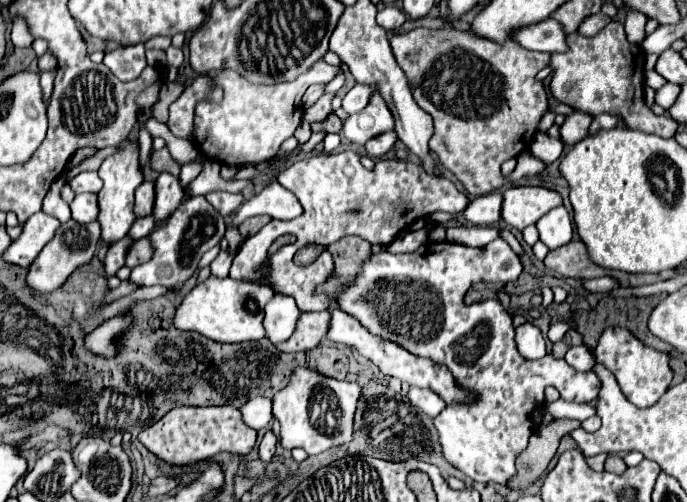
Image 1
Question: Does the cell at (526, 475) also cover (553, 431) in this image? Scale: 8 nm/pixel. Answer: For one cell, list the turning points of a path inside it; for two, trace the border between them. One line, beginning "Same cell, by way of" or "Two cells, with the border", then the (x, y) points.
Same cell, by way of (541, 456)

